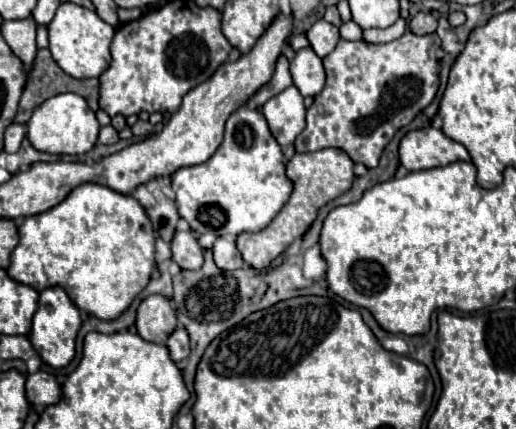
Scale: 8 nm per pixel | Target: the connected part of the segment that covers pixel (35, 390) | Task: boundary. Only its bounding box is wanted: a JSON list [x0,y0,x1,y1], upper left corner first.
[27,370,61,406]

